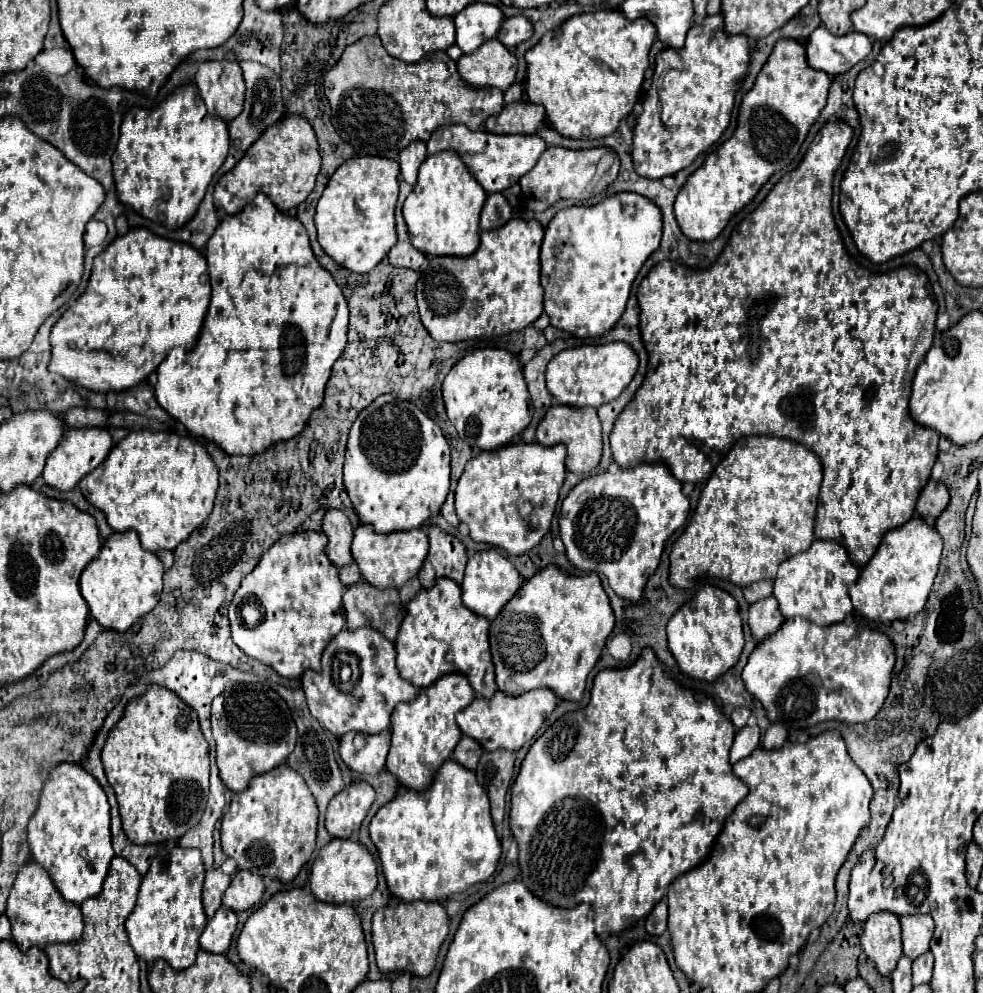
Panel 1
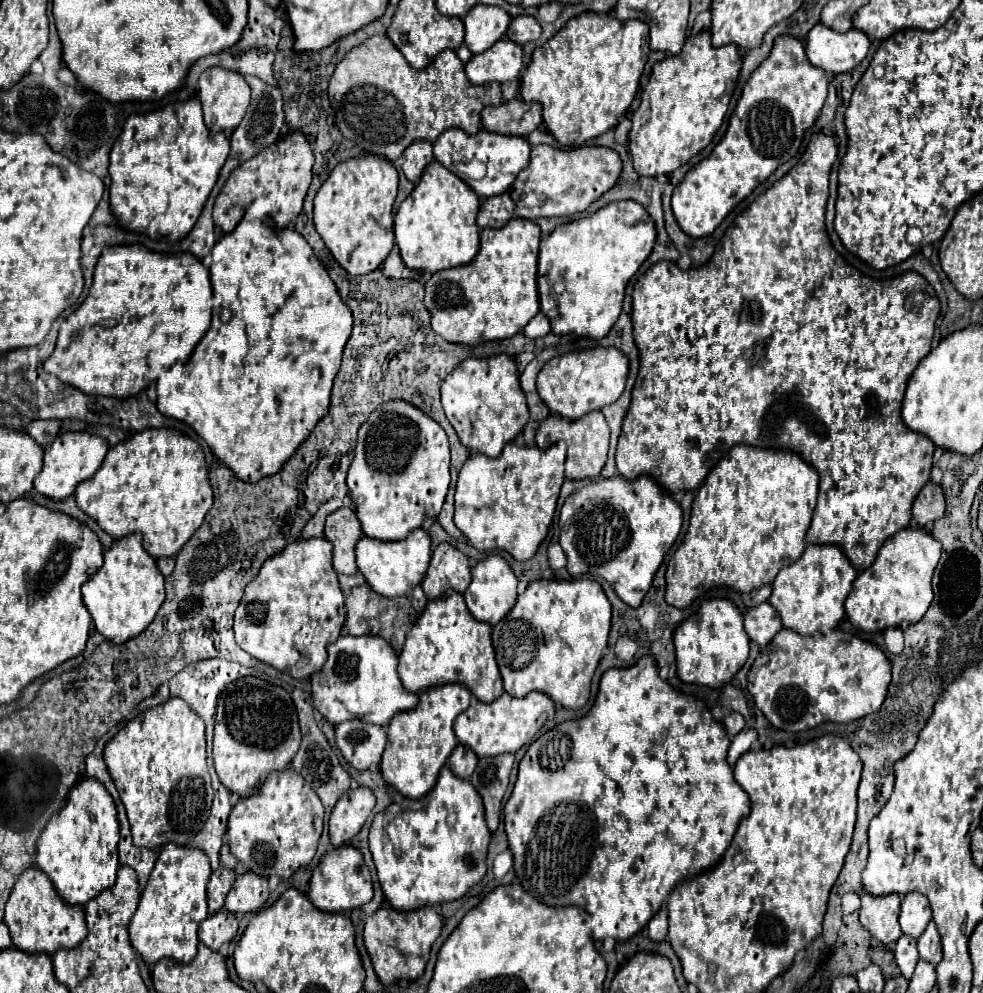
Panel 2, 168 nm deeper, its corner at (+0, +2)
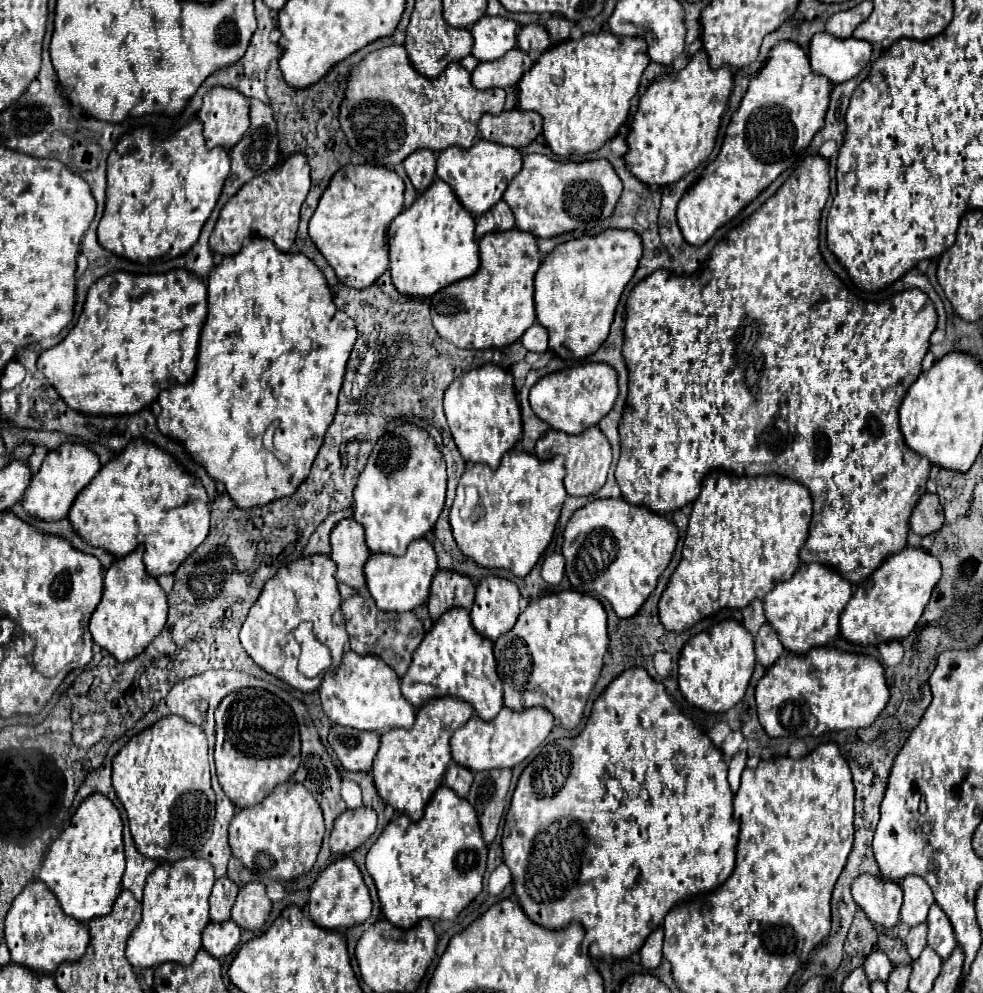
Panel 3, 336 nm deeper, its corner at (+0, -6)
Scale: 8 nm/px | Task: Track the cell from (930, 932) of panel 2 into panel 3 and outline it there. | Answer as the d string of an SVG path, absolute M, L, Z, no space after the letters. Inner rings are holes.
M934 902L928 914L928 946L932 946L944 960L944 956L952 952L954 944L956 944L956 938L954 938L952 924L944 914L944 910L940 910L940 906Z

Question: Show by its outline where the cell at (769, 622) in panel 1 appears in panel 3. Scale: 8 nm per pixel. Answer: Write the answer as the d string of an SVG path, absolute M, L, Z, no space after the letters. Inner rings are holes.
M764 624L756 634L756 660L764 668L770 668L782 654L784 646L780 644L774 628L770 628L770 624Z

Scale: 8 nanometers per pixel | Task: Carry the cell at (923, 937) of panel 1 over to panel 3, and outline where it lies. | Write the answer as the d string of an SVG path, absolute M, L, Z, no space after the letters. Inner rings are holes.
M908 874L906 878L902 878L900 886L904 890L904 904L900 910L900 920L908 926L924 922L934 902L930 886L926 884L922 876L916 876L916 874Z

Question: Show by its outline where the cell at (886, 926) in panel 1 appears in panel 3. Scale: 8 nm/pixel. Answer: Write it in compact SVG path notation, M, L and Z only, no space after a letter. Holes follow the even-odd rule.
M862 874L852 882L852 896L874 924L880 924L884 928L898 924L902 906L900 884L882 880L882 876Z

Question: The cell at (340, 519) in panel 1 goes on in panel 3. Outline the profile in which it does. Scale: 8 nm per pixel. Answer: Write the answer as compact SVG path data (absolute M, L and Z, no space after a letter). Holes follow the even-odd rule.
M340 520L330 536L332 554L330 558L336 562L336 580L360 590L366 586L364 564L370 556L370 550L364 542L364 528L352 520Z

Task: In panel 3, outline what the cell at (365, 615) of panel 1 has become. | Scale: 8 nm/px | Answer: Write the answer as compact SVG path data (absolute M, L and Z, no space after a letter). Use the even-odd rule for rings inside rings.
M354 594L342 602L342 614L346 620L346 630L350 634L350 648L362 656L378 656L392 670L398 672L398 678L402 678L412 662L414 650L424 638L422 622L412 612L404 612L404 614L382 612L376 608L370 596L364 598L360 594Z

